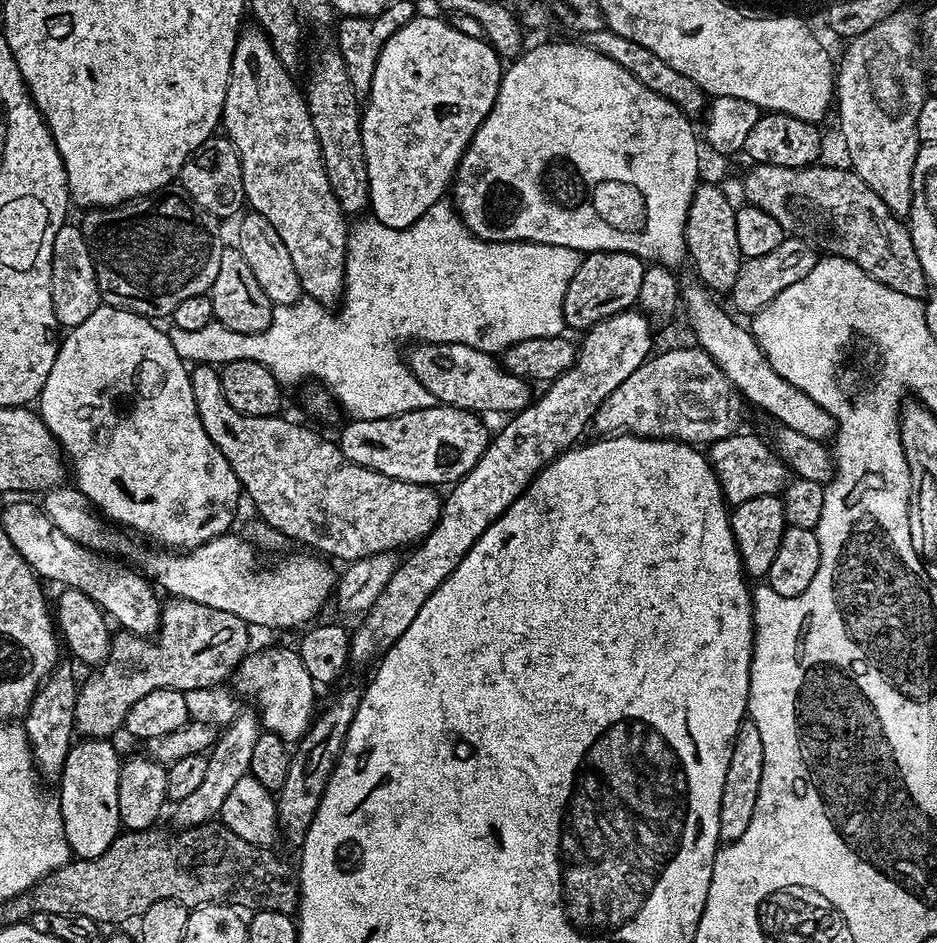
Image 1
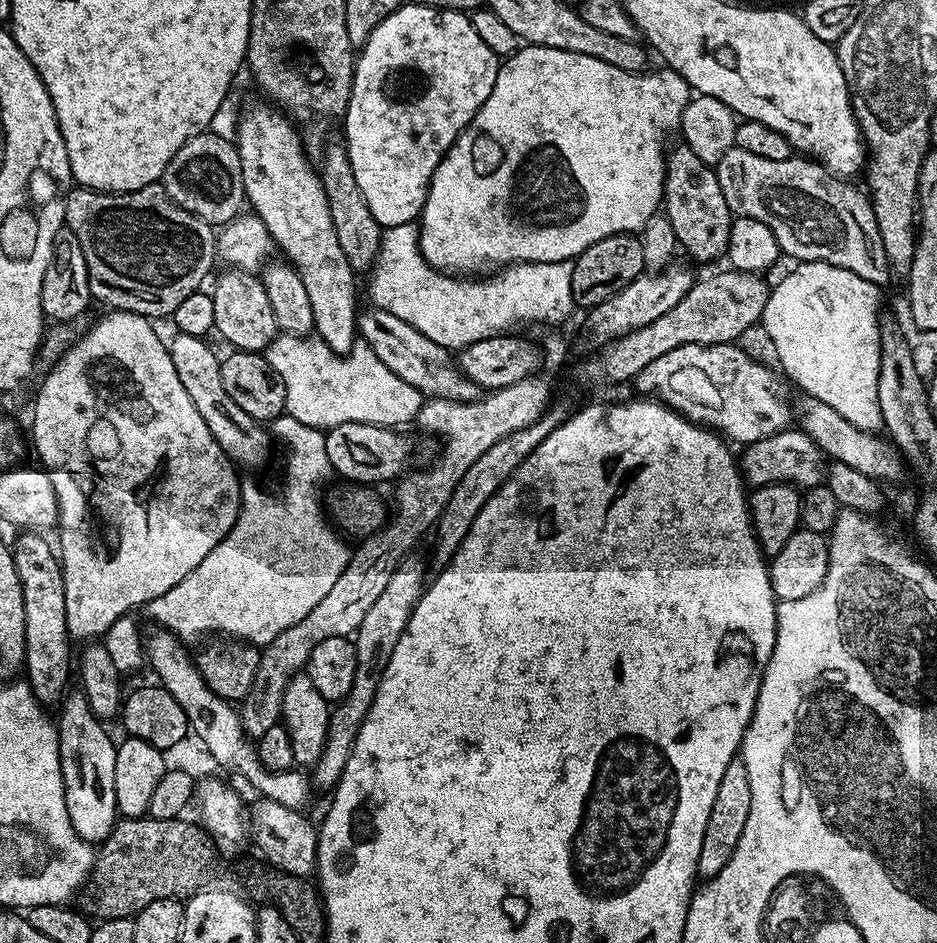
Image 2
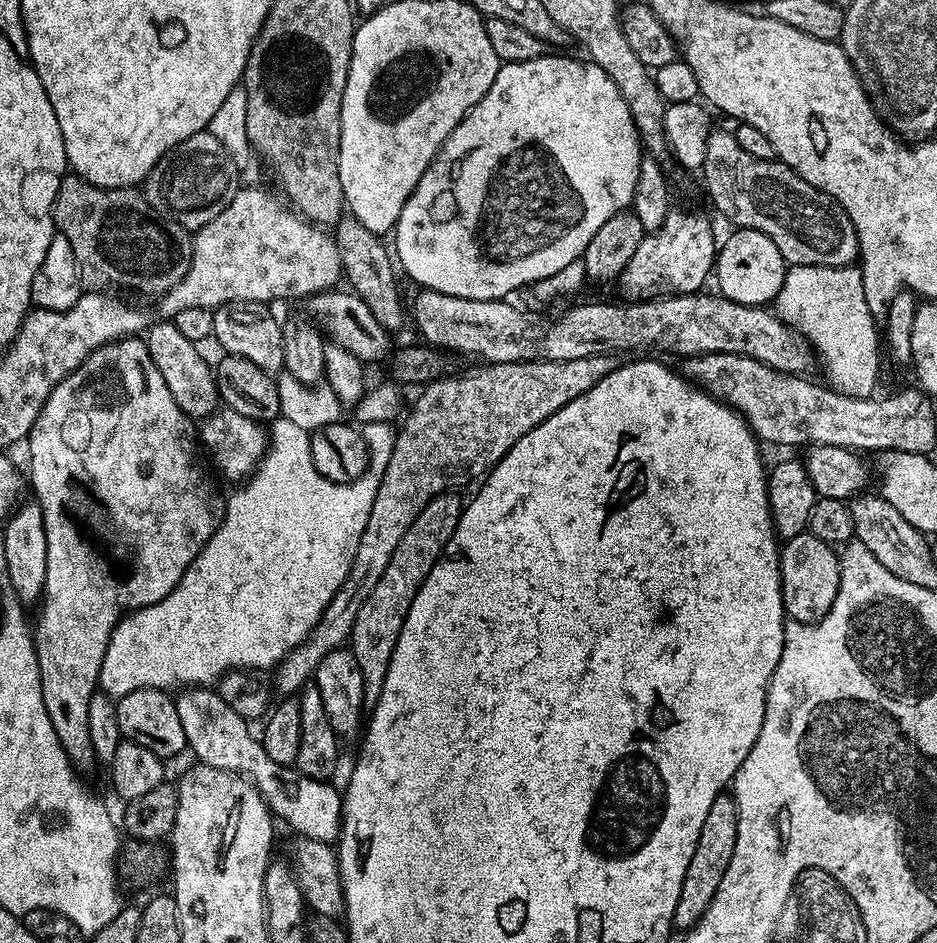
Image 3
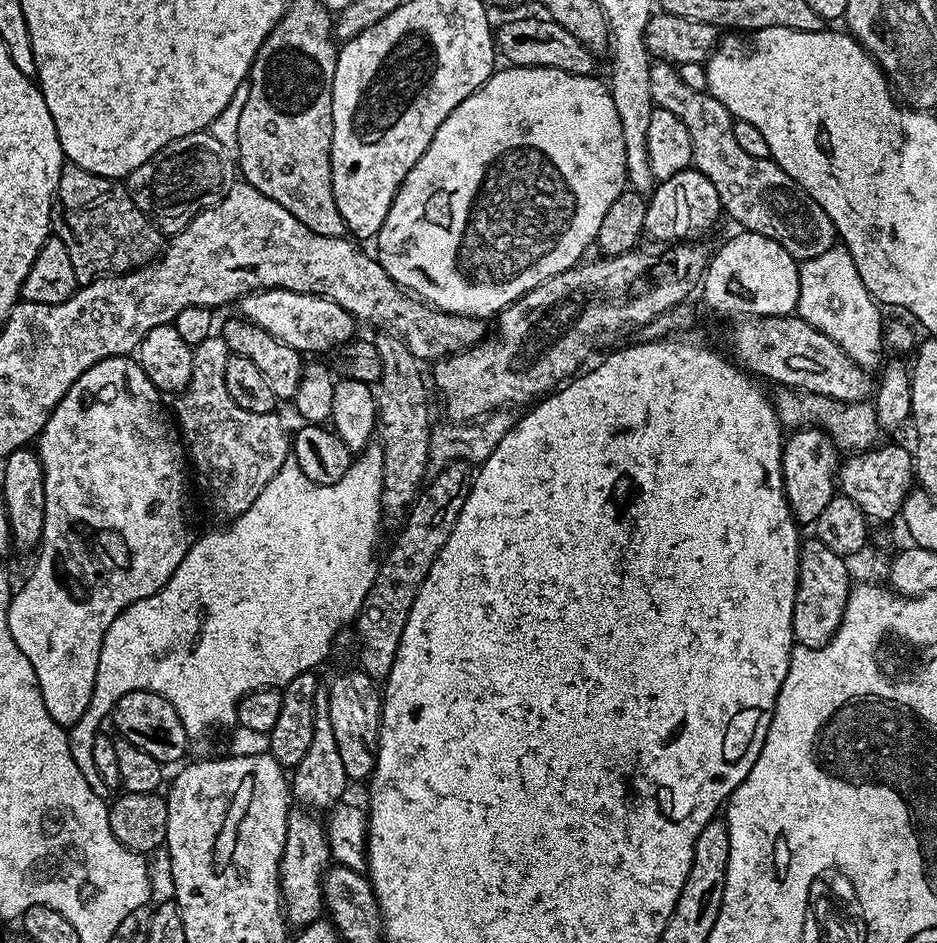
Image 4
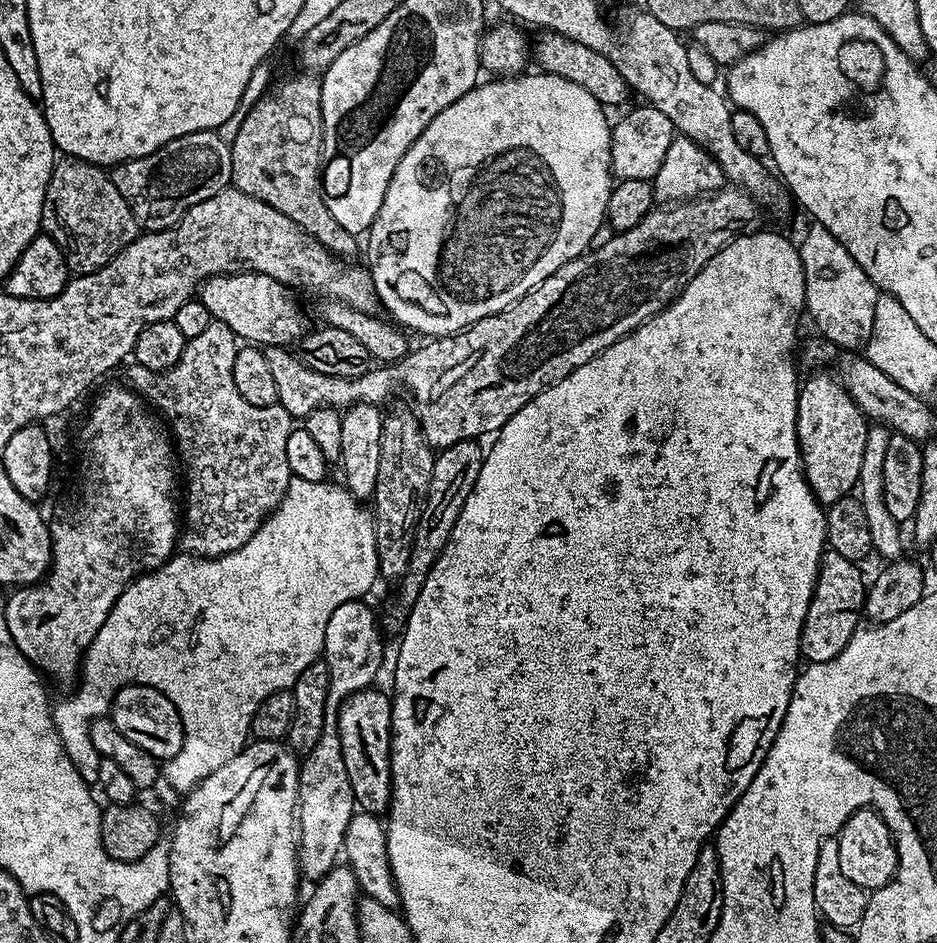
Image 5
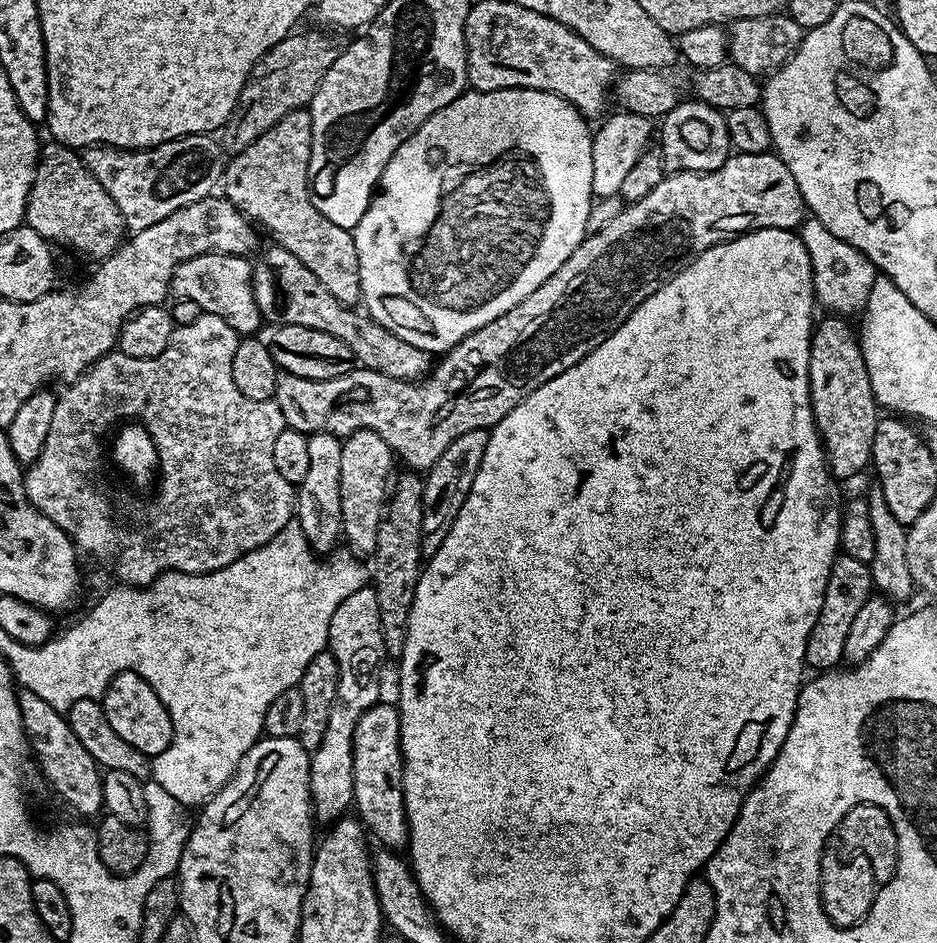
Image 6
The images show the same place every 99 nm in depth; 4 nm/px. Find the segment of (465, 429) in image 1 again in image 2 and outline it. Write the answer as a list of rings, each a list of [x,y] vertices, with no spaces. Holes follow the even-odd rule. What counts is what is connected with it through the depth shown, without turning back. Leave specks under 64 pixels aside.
[[[342,422],[342,426],[329,428],[324,437],[329,469],[356,486],[372,486],[375,480],[395,481],[409,467],[408,459],[412,456],[412,444],[402,433],[362,422]]]

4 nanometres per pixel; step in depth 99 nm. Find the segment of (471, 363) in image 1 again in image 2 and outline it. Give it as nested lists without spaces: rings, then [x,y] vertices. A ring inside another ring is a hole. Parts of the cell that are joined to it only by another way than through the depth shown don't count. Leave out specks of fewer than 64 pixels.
[[[368,306],[365,312],[363,309],[357,315],[356,326],[359,339],[371,348],[378,362],[382,362],[384,368],[402,378],[402,382],[419,390],[421,396],[437,400],[457,400],[463,404],[480,399],[481,388],[462,375],[453,357],[452,360],[448,357],[451,356],[449,349],[438,346],[438,342],[430,342],[430,338],[422,335],[413,324],[402,322],[402,318],[381,308]]]

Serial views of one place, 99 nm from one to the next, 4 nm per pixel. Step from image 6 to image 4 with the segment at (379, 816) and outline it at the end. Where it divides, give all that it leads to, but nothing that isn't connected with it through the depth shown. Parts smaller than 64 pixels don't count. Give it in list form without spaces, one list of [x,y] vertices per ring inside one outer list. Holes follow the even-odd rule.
[[[355,670],[356,672],[340,672],[332,680],[332,685],[327,685],[326,695],[328,697],[328,705],[330,706],[330,727],[334,729],[334,742],[338,742],[338,755],[342,757],[342,766],[346,769],[346,774],[348,775],[349,781],[356,782],[356,780],[361,780],[361,782],[367,781],[372,775],[374,766],[376,765],[376,747],[380,745],[380,709],[382,707],[382,692],[378,687],[377,681],[369,678],[363,670]]]

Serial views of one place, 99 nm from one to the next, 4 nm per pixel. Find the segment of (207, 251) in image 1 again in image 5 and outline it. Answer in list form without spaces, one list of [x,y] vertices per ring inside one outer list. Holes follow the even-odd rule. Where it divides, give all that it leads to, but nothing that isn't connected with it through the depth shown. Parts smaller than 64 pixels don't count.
[[[64,156],[56,161],[54,170],[50,174],[50,182],[46,186],[40,226],[47,235],[54,238],[54,242],[62,250],[64,261],[68,263],[69,273],[81,276],[109,264],[142,232],[130,206],[126,206],[126,198],[118,194],[118,186],[114,186],[111,175],[101,165],[87,164],[85,160],[76,160],[73,156]]]

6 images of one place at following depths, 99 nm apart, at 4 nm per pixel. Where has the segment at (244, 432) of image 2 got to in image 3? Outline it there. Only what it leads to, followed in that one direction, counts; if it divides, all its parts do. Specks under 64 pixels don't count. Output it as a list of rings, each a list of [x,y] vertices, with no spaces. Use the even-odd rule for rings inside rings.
[[[172,322],[153,323],[146,332],[146,343],[150,350],[150,358],[154,358],[154,366],[158,366],[162,378],[166,378],[166,387],[174,394],[174,402],[178,402],[189,418],[207,418],[217,411],[218,393],[216,378],[210,364],[204,361],[200,353],[201,345],[186,338]]]

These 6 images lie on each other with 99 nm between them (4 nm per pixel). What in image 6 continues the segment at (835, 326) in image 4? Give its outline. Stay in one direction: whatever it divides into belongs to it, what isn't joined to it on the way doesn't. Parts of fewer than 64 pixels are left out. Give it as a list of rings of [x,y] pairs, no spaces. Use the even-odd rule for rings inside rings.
[[[815,218],[805,219],[798,229],[798,235],[806,246],[806,254],[810,254],[815,303],[819,307],[821,304],[825,313],[845,318],[863,313],[866,298],[870,298],[870,286],[874,286],[878,275],[875,266],[854,246],[842,242],[842,238],[834,238],[834,234],[830,234],[830,230],[826,230],[826,226]]]

